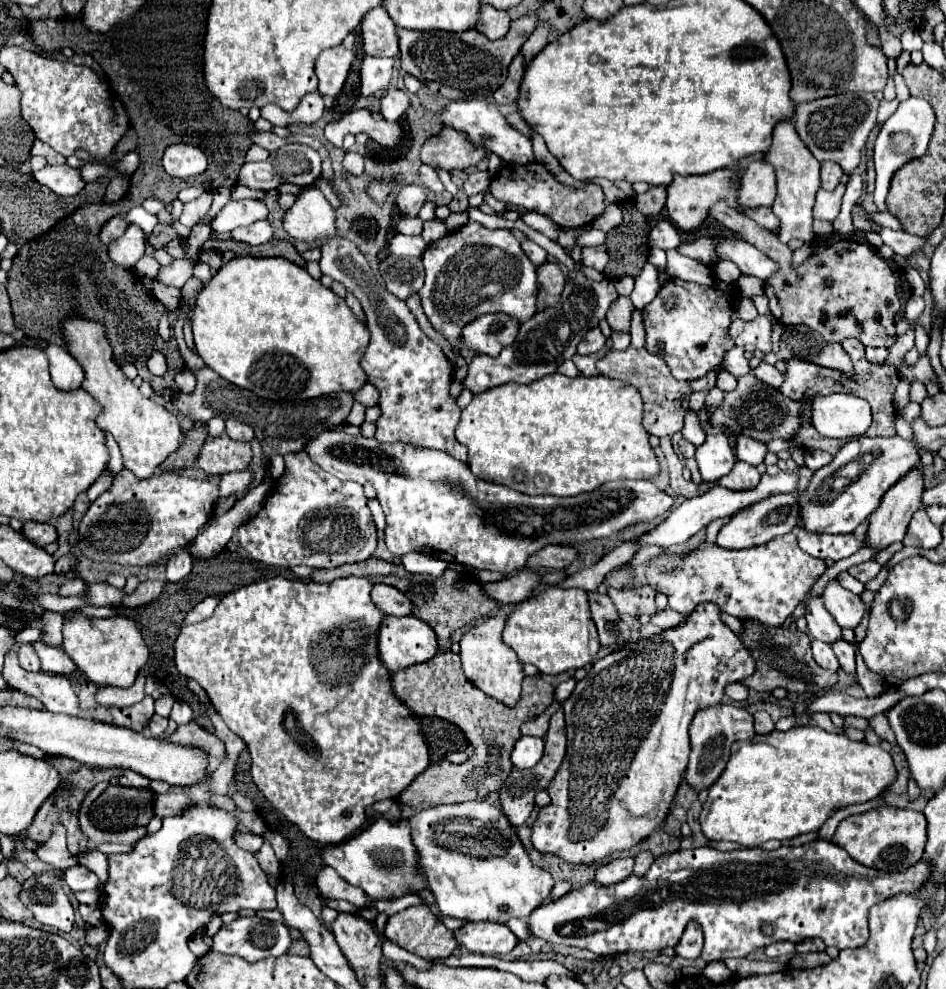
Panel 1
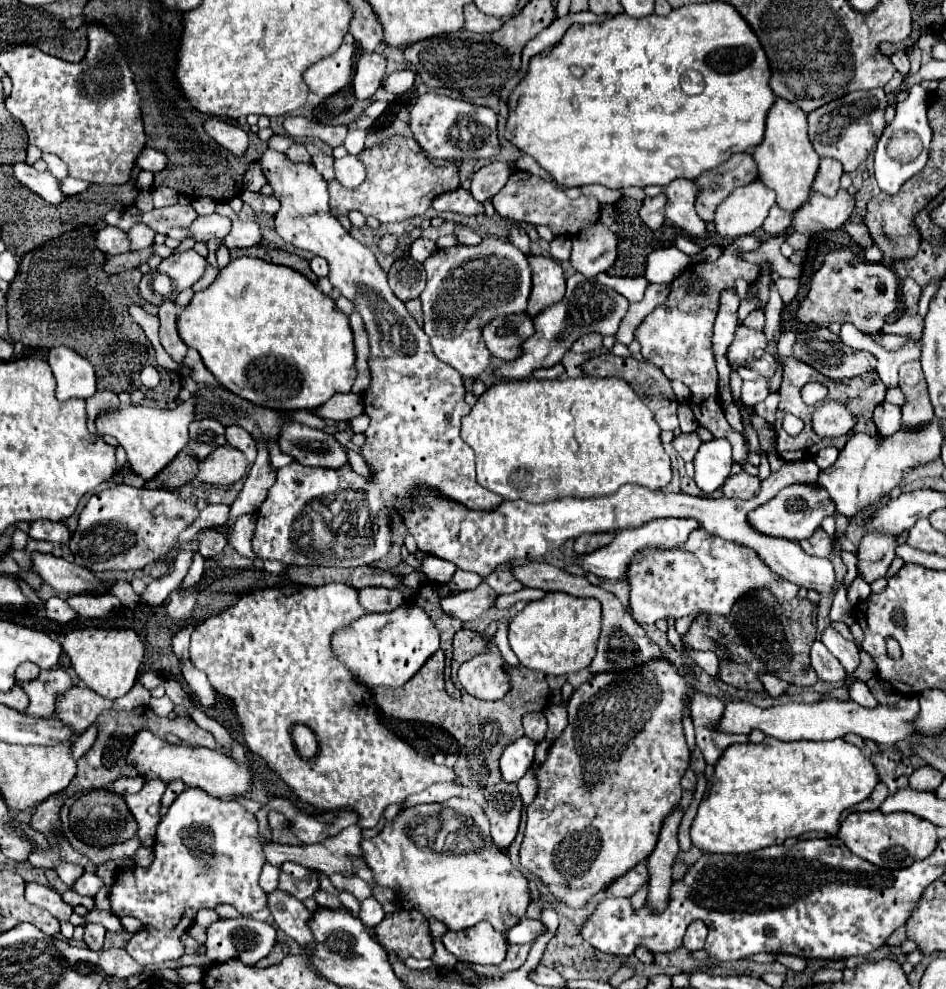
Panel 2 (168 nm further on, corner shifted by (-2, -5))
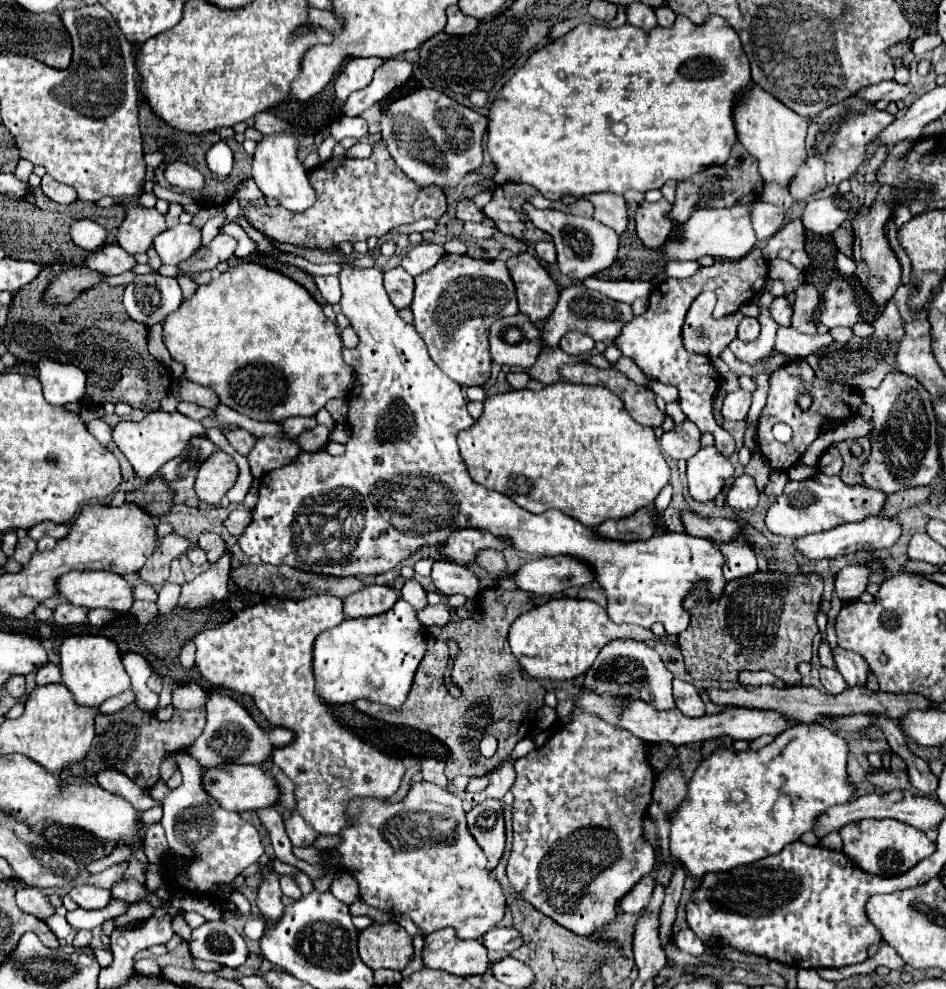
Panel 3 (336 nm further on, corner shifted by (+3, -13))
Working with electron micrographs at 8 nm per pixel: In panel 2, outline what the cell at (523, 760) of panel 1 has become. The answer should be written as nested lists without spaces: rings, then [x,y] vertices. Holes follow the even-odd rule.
[[[520,737],[510,747],[506,747],[500,757],[502,779],[506,779],[508,783],[518,783],[534,761],[534,749],[536,743],[528,737]]]

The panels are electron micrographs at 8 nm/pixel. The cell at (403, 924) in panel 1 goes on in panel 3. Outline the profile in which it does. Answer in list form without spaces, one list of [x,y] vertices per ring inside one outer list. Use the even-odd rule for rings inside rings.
[[[371,923],[359,931],[359,957],[367,967],[375,969],[405,969],[413,955],[413,945],[407,931],[391,923]]]

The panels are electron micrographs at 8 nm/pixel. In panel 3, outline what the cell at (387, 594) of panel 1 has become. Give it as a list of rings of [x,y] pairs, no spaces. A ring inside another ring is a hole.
[[[367,585],[343,601],[347,617],[373,617],[389,611],[401,593],[389,585]]]

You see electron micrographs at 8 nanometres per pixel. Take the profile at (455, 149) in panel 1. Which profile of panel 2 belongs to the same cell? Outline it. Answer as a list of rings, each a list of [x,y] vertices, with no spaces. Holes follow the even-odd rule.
[[[400,137],[386,145],[366,149],[358,157],[366,165],[366,181],[358,189],[346,189],[338,181],[328,183],[330,209],[336,217],[356,209],[362,215],[376,217],[380,223],[398,223],[422,215],[430,207],[434,195],[454,191],[460,185],[460,161],[452,161],[448,167],[436,167],[414,141],[404,141],[400,145]]]

